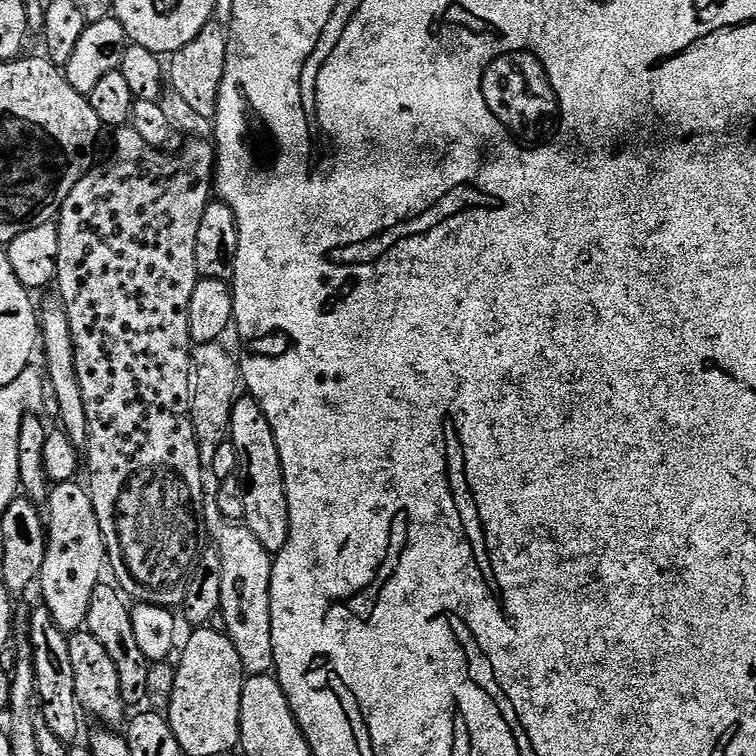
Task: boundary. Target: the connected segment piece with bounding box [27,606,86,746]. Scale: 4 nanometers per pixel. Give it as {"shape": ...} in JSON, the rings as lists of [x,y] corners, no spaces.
{"shape":[[[37,606],[32,612],[32,621],[28,624],[28,636],[32,646],[32,661],[34,662],[34,678],[36,679],[36,694],[39,707],[44,707],[42,724],[52,731],[56,740],[61,740],[64,746],[77,743],[80,731],[84,728],[86,713],[78,700],[75,689],[74,665],[70,658],[69,637],[60,629],[58,622],[48,612],[47,608]]]}

